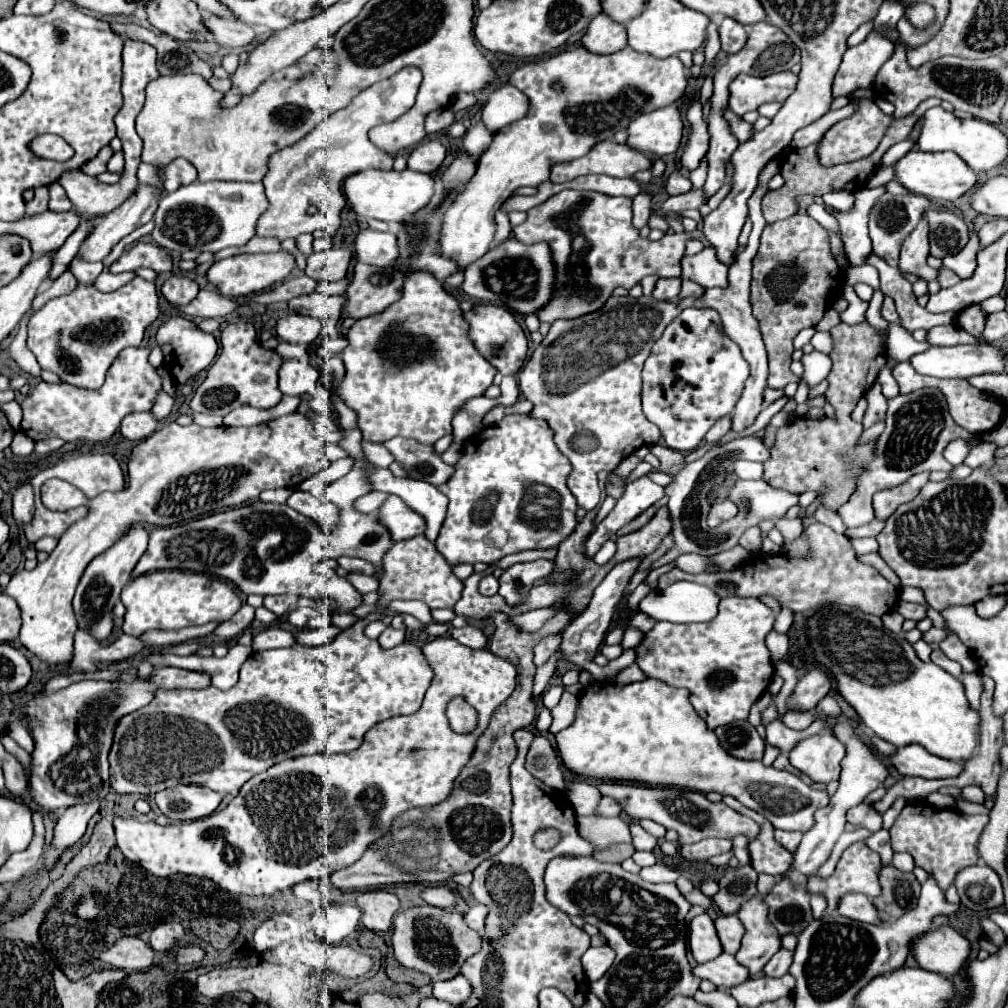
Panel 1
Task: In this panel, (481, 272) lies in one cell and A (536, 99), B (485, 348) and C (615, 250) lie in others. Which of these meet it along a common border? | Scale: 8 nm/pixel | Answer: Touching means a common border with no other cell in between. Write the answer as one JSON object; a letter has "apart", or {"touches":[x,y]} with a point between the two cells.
{"A":{"touches":[470,264]},"B":{"touches":[496,304]},"C":{"touches":[552,259]}}

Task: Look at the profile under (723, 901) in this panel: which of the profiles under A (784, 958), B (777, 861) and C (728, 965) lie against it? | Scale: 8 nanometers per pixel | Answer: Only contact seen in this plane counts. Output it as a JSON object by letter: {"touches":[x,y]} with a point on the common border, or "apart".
{"A":"apart","B":{"touches":[754,868]},"C":"apart"}

